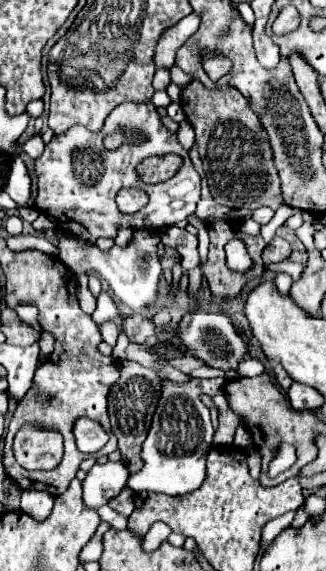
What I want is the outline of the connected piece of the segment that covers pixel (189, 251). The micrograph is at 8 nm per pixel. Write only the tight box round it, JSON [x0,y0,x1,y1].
[161,226,199,280]

